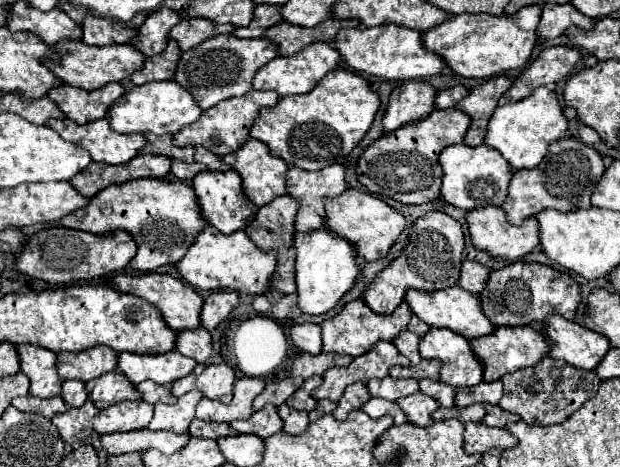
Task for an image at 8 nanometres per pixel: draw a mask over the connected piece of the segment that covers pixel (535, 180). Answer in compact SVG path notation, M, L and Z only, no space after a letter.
M574 137L558 139L550 145L542 163L534 169L520 169L514 173L508 197L502 205L506 211L506 219L512 225L522 225L524 219L544 211L544 209L558 209L558 211L576 211L590 207L590 195L594 191L596 181L604 173L602 155L592 147L584 145Z

